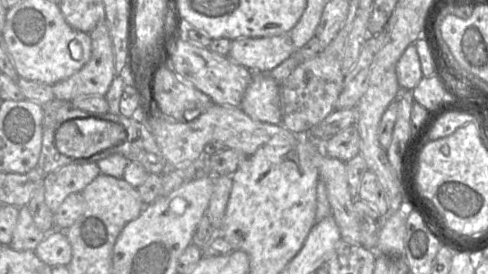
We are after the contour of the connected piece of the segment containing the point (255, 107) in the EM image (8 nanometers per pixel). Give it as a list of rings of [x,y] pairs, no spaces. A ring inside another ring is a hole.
[[[255,73],[240,108],[255,120],[282,124],[280,82],[273,79],[269,73]]]

